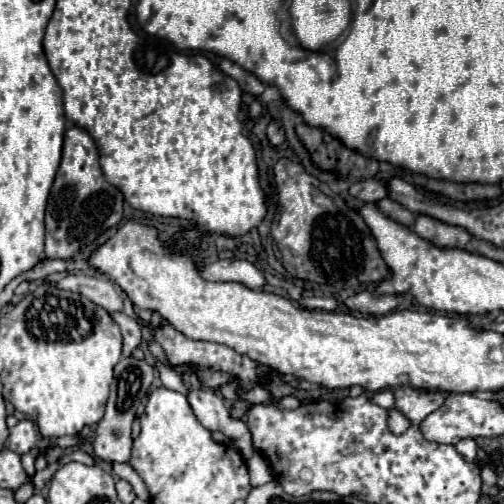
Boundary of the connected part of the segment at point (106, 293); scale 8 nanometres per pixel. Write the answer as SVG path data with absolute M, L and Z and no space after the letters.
M67 274L57 282L57 288L69 290L89 298L93 304L105 308L107 312L119 312L123 308L123 298L115 284L105 278L87 276L87 274Z

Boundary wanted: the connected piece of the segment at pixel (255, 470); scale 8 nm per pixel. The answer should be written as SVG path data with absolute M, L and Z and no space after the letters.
M257 450L251 454L251 458L247 458L247 466L249 466L253 486L261 486L261 484L267 484L273 480L271 466L269 466L267 458L263 454L259 454Z

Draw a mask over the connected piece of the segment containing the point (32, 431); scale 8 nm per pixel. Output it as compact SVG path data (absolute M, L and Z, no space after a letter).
M21 420L15 428L11 428L7 448L17 454L27 454L31 448L37 446L37 428L31 420Z

